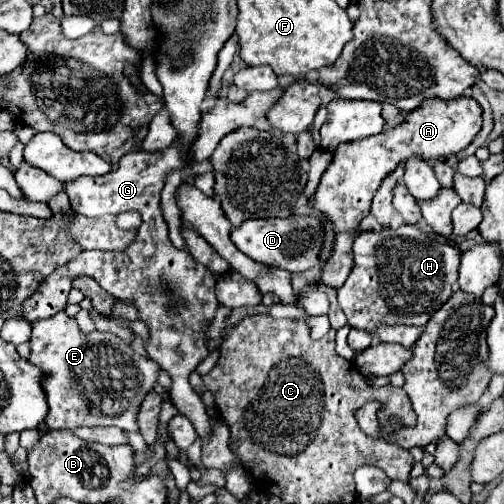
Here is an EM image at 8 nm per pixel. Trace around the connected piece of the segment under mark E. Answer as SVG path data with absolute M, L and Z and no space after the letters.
M65 311L53 317L39 319L33 323L31 331L31 357L29 363L37 365L43 373L41 385L47 395L49 413L45 417L49 429L77 429L77 427L95 427L95 425L115 425L123 431L139 431L137 427L137 411L145 399L145 395L155 387L161 367L151 359L145 359L141 353L135 353L129 345L121 343L111 333L93 331L89 335L81 333L77 321L65 315Z

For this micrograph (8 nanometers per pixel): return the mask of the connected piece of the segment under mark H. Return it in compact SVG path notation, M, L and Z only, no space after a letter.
M401 225L399 229L359 233L353 255L355 267L345 285L337 289L337 301L353 329L373 333L379 325L391 323L423 327L453 293L461 249L433 239L417 225Z

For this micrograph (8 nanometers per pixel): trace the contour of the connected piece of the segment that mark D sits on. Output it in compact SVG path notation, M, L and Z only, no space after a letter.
M291 215L287 219L249 219L231 231L231 241L253 261L291 273L301 273L321 263L319 255L323 249L323 237L323 223L313 215Z

